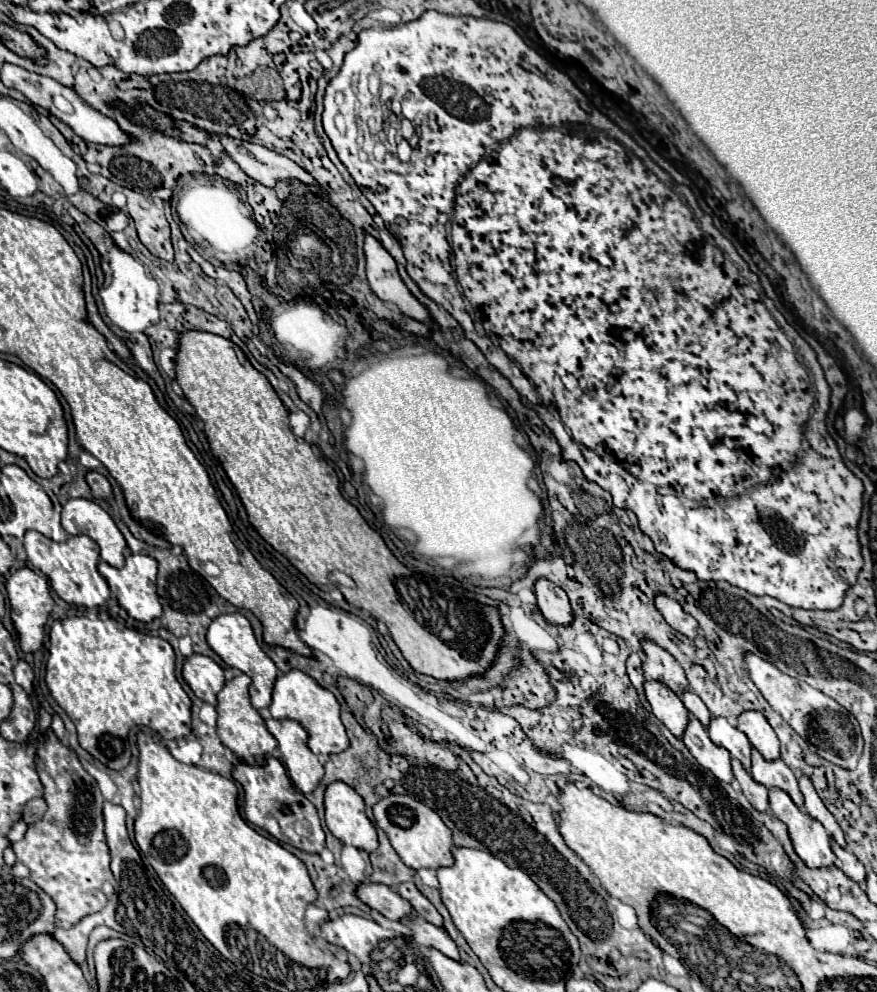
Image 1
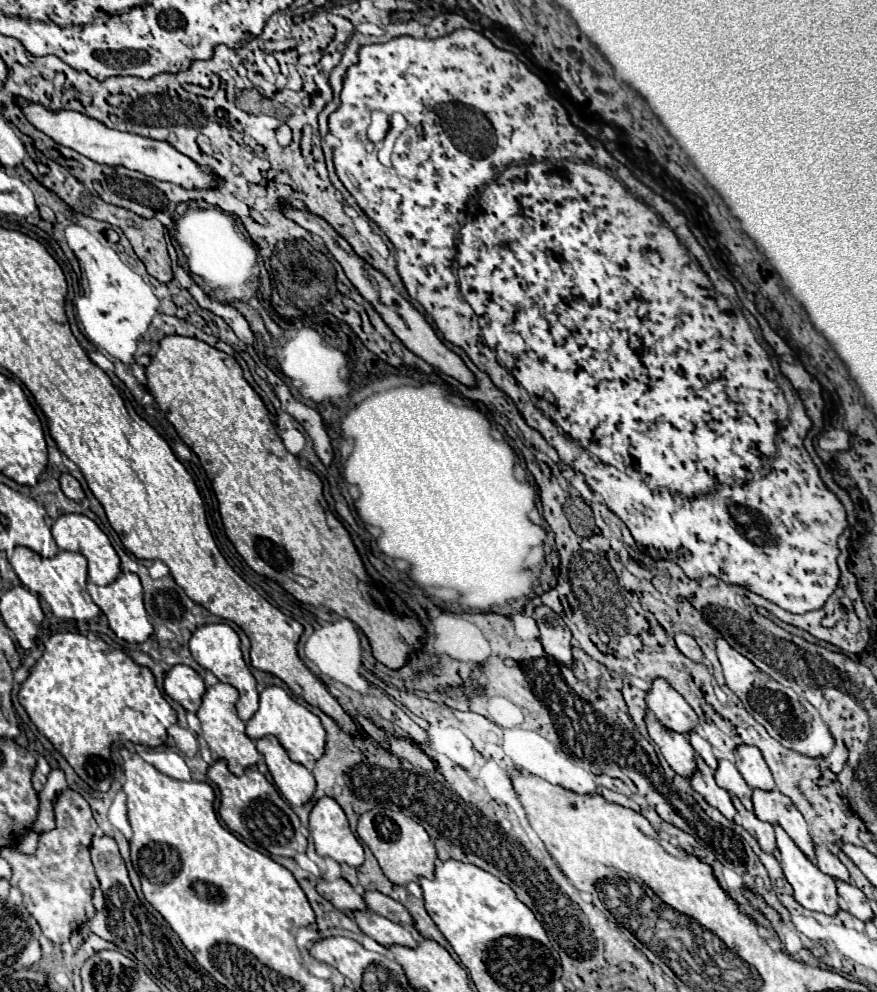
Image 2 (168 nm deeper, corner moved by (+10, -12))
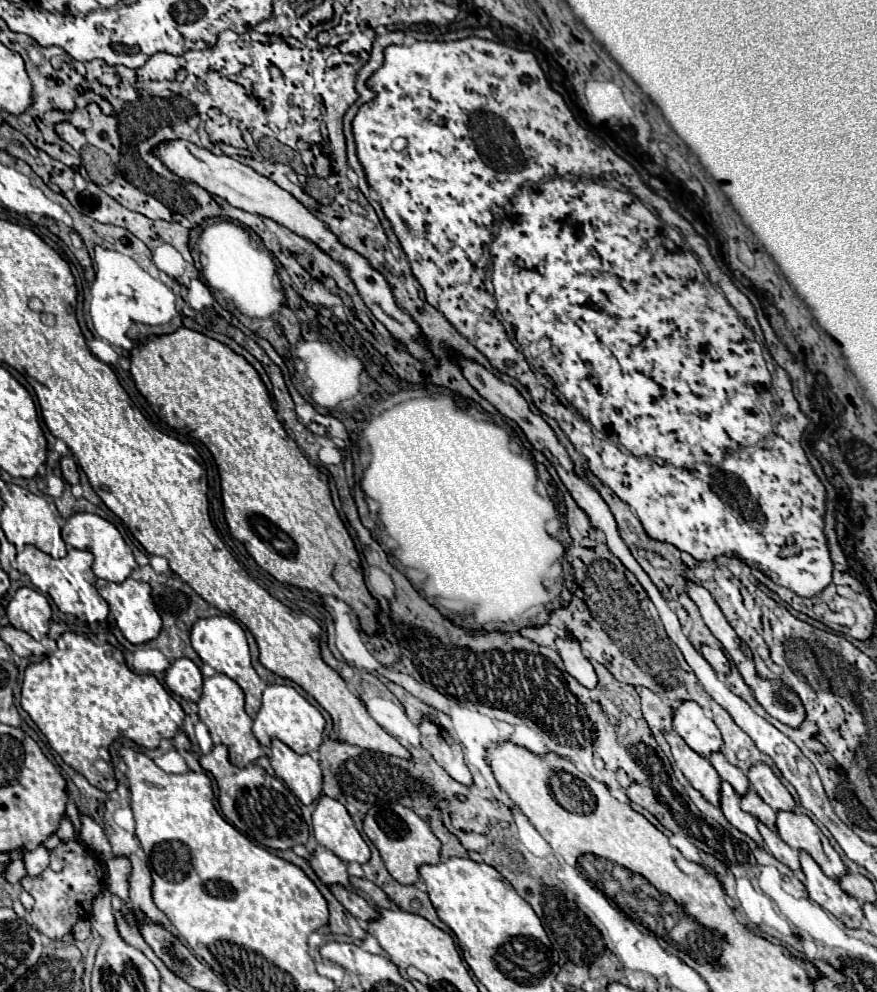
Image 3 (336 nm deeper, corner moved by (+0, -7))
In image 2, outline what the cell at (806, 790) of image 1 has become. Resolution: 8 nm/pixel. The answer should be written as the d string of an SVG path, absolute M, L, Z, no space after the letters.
M816 848L816 858L818 858L818 868L836 878L836 880L842 880L842 882L850 882L850 874L846 870L846 866L834 856L834 854L828 854L828 850L824 848Z

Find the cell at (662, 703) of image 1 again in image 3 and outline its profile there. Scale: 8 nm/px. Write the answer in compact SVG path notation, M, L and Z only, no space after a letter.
M668 731L664 737L666 737L666 741L668 741L670 749L672 749L674 761L678 765L678 769L684 773L684 777L712 805L718 807L718 801L720 801L720 779L718 779L718 773L712 767L712 763L704 755L698 755L694 749L690 749L686 745L686 741L676 731Z

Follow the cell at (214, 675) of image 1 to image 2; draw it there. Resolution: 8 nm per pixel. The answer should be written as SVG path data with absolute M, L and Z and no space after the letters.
M176 664L170 672L166 672L164 692L188 712L198 712L206 686L196 670L184 664Z

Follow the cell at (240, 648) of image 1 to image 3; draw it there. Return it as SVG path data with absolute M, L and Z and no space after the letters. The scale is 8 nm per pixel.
M208 617L208 619L198 619L198 623L194 623L192 627L192 647L194 651L200 655L200 659L208 665L212 665L218 673L228 675L230 679L234 679L244 695L246 695L246 713L250 717L254 717L262 705L262 679L258 677L258 673L254 671L252 663L250 663L250 651L248 651L248 643L246 643L246 633L244 629L238 625L238 621L230 619L230 617Z

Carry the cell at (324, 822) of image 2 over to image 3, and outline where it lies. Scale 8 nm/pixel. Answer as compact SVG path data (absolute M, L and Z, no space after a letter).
M322 795L316 811L312 813L312 825L316 841L338 855L342 861L366 863L370 859L370 849L358 829L354 827L352 817L346 807L332 797Z

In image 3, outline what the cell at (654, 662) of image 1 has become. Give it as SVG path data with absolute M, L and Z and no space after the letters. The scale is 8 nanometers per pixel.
M682 701L674 709L672 719L674 731L696 751L702 755L710 755L712 751L718 751L722 747L722 737L714 721L698 707L696 701Z

